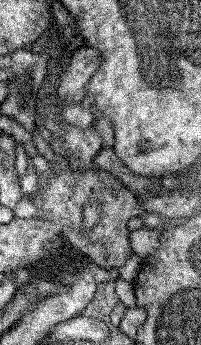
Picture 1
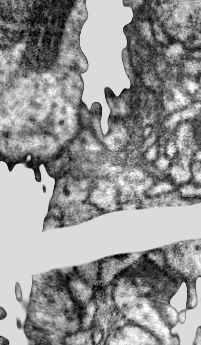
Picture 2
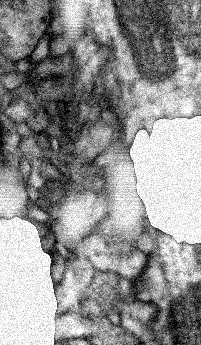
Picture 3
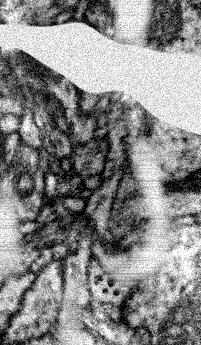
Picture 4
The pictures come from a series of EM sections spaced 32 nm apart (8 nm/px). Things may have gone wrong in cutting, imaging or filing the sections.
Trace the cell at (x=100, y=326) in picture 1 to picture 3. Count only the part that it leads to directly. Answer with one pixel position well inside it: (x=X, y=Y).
(x=66, y=326)

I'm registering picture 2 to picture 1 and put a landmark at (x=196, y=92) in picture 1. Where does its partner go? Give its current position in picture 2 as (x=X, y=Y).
(x=3, y=77)

